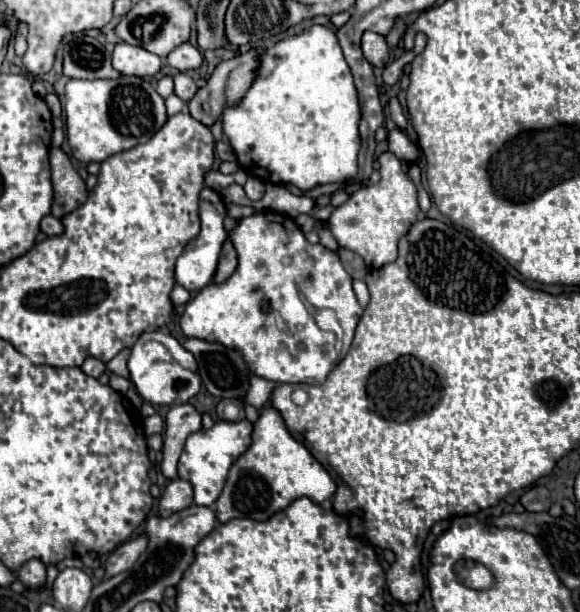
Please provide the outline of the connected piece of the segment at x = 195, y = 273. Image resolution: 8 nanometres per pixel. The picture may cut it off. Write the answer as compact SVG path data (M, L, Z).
M206 187L200 193L200 223L202 223L200 235L186 245L186 251L176 261L176 281L192 293L206 287L214 277L214 271L218 265L218 255L220 255L220 249L228 235L226 227L224 227L224 217L226 217L226 207L224 207L222 197L216 191Z

